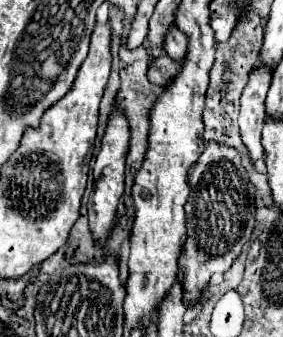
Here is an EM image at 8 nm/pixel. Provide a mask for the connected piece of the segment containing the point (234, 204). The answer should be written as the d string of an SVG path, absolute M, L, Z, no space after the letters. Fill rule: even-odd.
M208 141L204 153L188 171L190 197L186 203L188 239L178 259L182 267L184 305L194 309L214 273L226 273L242 247L250 241L256 221L256 187L242 167L240 153L220 141Z

